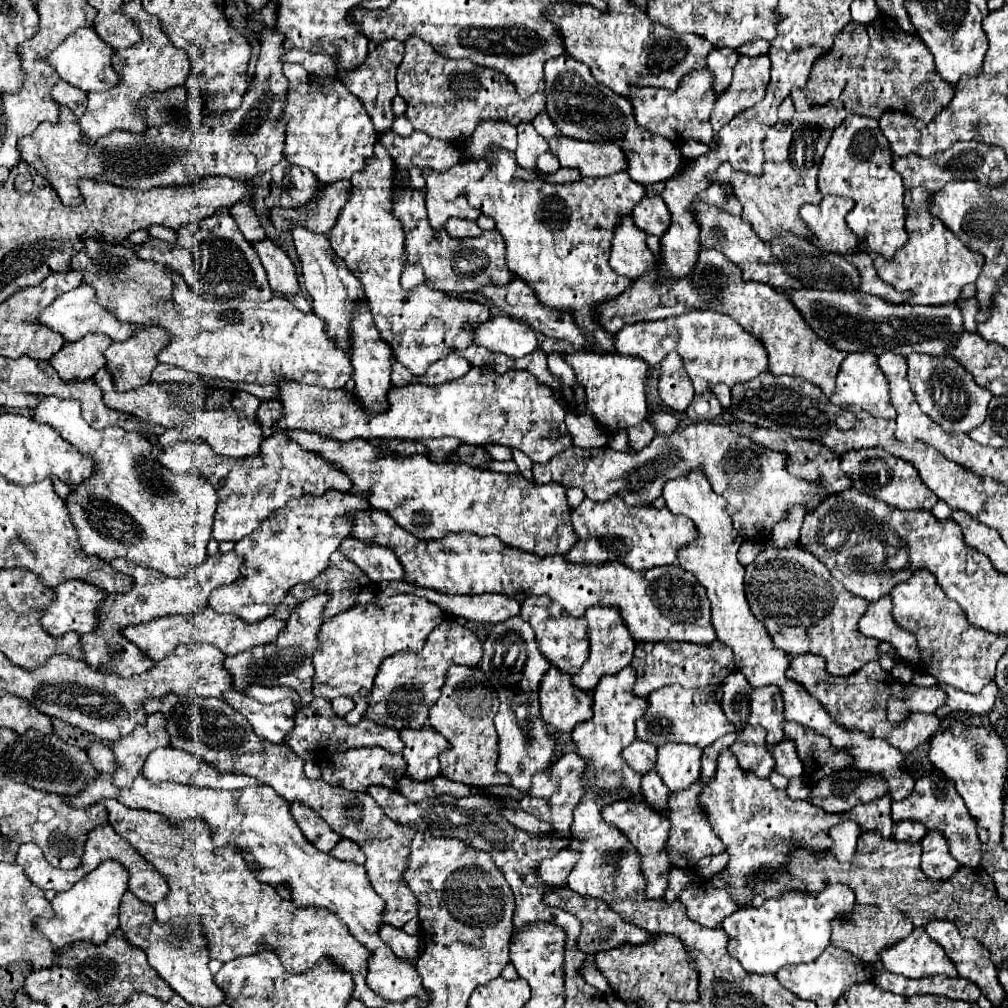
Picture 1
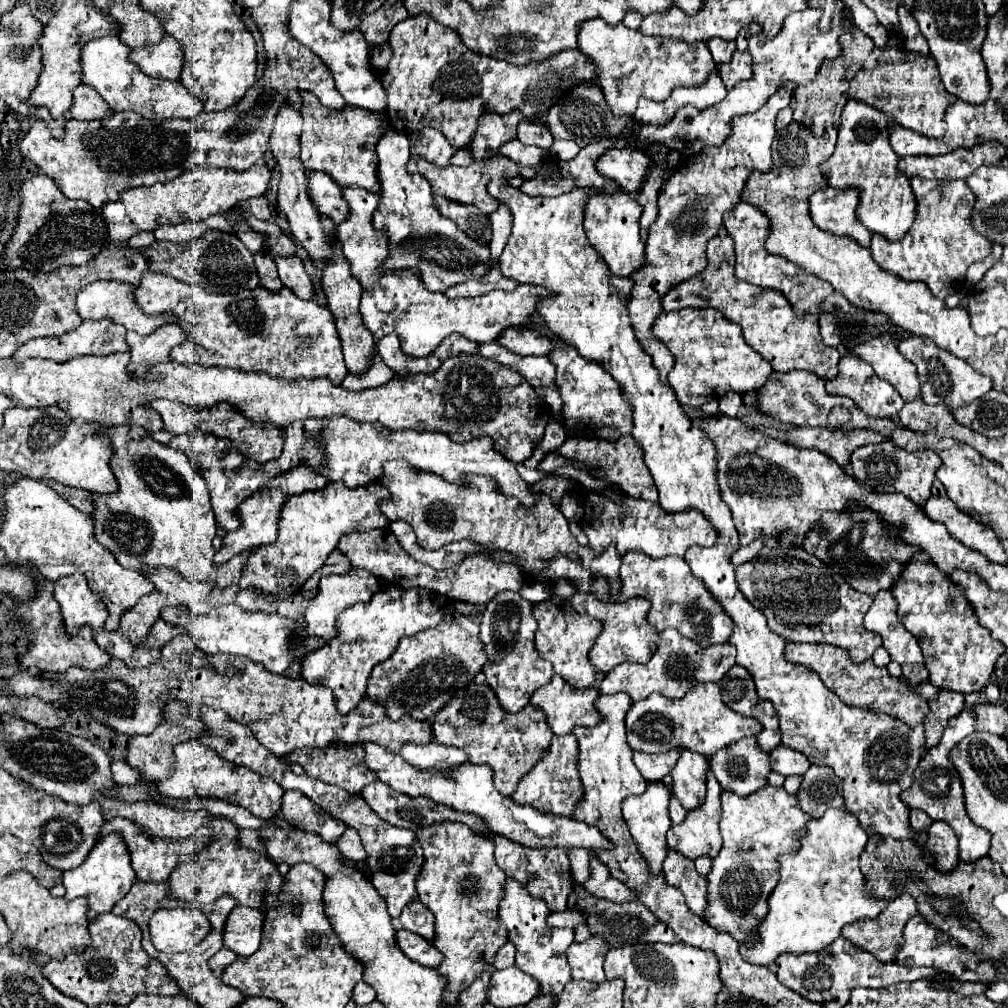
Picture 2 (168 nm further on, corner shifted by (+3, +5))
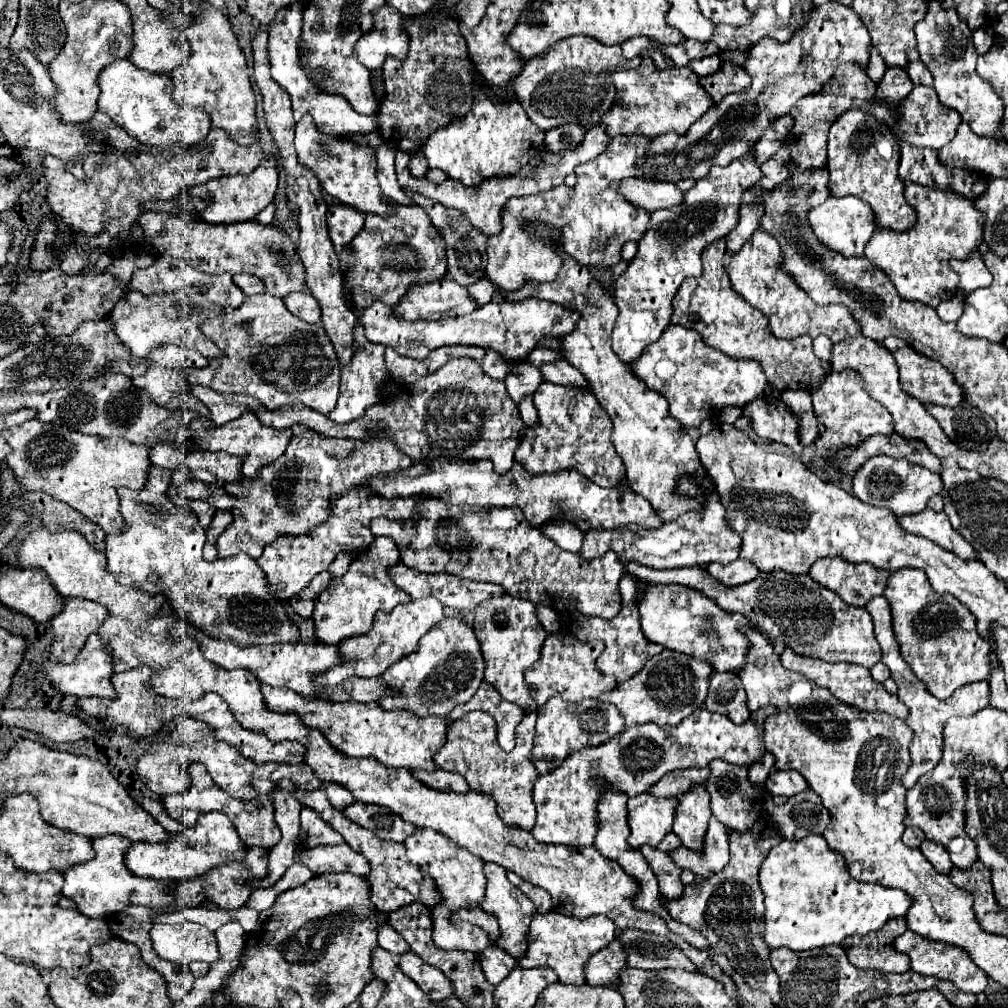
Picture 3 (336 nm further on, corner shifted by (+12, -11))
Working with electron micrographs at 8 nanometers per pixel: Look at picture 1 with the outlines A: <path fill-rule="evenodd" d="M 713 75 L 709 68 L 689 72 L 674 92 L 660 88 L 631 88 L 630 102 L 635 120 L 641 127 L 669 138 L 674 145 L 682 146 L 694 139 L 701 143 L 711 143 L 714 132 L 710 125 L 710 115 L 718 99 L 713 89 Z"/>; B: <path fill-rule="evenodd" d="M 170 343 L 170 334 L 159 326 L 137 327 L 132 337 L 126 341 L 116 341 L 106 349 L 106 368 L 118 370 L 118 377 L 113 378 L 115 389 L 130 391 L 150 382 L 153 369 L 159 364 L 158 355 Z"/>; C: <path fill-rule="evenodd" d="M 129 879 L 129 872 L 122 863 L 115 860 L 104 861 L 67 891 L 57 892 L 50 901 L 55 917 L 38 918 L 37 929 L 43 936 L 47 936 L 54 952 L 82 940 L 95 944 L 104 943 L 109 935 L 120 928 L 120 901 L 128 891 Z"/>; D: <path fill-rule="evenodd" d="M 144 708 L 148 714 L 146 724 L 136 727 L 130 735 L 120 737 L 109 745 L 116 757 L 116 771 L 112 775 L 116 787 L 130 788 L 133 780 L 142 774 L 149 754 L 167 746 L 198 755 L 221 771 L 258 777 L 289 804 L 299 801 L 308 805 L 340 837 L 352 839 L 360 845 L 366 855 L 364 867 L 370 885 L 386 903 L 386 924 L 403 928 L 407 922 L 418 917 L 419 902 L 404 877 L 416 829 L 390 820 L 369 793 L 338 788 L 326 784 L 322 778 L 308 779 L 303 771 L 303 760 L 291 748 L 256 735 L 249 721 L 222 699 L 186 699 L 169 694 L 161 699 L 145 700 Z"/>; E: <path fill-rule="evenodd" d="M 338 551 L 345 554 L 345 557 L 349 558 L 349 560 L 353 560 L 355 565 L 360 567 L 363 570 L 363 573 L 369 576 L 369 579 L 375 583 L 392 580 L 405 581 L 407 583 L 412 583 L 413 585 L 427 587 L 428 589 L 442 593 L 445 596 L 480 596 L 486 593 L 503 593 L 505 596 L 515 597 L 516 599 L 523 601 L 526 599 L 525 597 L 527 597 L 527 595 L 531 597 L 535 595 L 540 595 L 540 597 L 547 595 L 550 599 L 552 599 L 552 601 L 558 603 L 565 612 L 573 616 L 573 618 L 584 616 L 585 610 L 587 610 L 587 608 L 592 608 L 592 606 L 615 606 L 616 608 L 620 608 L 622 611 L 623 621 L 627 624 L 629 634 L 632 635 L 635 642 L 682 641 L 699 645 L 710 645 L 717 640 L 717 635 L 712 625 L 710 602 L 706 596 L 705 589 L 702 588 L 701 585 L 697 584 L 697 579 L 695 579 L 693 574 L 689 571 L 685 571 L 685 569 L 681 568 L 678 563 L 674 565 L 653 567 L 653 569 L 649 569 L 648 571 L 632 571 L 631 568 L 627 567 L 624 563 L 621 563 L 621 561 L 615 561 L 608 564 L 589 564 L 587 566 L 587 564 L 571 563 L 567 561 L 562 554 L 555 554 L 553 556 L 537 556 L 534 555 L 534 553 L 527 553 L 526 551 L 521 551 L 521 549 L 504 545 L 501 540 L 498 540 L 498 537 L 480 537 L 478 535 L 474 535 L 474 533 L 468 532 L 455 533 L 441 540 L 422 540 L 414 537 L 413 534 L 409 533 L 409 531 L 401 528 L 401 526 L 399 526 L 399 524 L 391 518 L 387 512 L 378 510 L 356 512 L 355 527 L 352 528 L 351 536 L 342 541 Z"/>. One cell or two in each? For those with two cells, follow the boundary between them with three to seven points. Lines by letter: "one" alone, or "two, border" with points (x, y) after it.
A: one
B: one
C: one
D: two, border (148, 714), (159, 711), (164, 716), (170, 745)
E: two, border (351, 536), (387, 545), (404, 568), (404, 580)

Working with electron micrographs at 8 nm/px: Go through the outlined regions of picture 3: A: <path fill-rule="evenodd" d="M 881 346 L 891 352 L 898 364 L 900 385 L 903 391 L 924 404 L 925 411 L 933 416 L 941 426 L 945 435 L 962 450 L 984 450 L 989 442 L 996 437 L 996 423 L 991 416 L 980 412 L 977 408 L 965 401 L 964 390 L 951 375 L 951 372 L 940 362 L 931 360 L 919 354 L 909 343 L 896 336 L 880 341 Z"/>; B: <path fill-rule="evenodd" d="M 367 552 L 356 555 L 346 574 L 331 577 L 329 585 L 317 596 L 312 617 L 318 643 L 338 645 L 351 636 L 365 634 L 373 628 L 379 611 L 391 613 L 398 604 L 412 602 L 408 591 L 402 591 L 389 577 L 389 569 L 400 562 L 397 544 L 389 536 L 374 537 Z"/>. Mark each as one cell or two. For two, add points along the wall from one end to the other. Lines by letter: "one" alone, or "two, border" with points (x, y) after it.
A: two, border (965, 401), (956, 407), (942, 406), (935, 403), (924, 404)
B: one

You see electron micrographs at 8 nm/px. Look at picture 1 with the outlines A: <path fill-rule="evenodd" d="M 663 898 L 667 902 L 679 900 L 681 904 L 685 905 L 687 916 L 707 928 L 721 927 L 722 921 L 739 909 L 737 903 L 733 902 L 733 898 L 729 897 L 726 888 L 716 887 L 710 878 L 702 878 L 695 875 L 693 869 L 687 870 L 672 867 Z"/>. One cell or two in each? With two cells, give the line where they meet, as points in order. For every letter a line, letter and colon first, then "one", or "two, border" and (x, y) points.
A: two, border (695, 875), (677, 894), (677, 899)

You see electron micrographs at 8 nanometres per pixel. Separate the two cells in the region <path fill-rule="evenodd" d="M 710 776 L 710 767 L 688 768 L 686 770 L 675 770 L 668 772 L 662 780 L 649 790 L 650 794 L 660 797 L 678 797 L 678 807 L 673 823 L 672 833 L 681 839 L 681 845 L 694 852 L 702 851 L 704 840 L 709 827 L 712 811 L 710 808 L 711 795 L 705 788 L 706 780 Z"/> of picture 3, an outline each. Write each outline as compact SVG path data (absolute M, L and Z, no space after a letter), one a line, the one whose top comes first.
M710 767L688 768L668 772L662 780L649 790L650 794L660 797L678 797L689 792L694 785L706 785L710 776Z
M694 785L685 795L678 796L672 833L681 839L684 848L694 852L702 851L712 817L710 799L705 785Z

